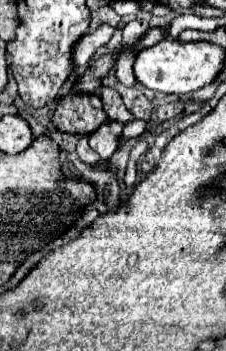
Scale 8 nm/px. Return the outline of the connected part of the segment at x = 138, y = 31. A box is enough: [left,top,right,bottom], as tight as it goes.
[122,20,150,44]

